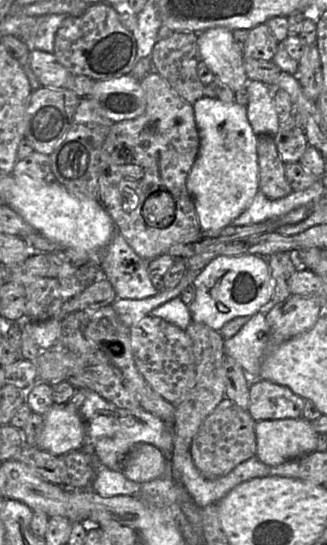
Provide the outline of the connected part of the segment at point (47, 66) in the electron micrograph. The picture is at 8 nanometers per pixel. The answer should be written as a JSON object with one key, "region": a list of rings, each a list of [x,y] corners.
{"region":[[[31,50],[29,65],[42,87],[66,88],[70,73],[53,53]]]}

